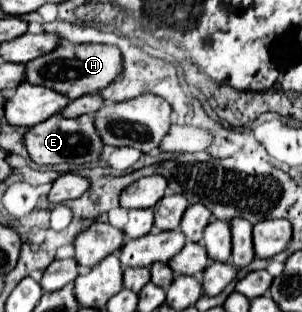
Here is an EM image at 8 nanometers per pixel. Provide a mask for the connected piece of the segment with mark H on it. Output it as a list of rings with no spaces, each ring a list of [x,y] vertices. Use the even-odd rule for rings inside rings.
[[[80,44],[80,46],[58,46],[54,52],[48,52],[46,56],[40,56],[38,60],[32,60],[26,64],[26,80],[30,84],[48,86],[56,92],[64,92],[64,96],[70,96],[70,100],[76,100],[78,96],[96,94],[102,88],[110,86],[120,78],[124,70],[122,54],[116,46],[108,44]]]

